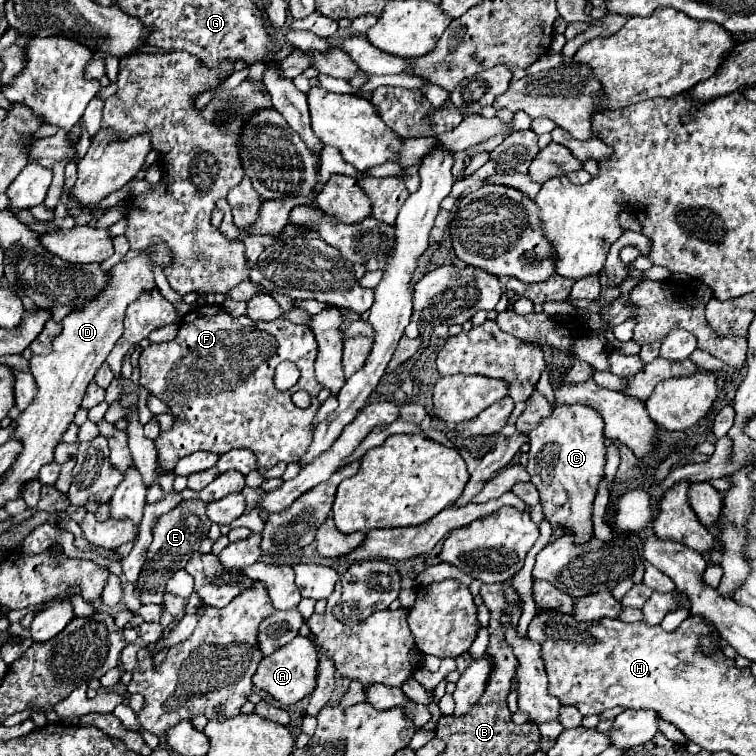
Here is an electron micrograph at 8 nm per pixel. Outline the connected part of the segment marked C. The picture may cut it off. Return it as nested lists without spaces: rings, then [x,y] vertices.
[[[556,404],[550,416],[544,416],[540,424],[528,434],[530,440],[530,460],[526,470],[532,476],[532,484],[540,490],[540,498],[544,502],[544,516],[552,524],[568,526],[568,530],[576,536],[576,542],[586,542],[592,538],[592,502],[598,492],[598,482],[604,476],[606,464],[606,444],[604,444],[604,424],[602,416],[594,412],[594,408],[582,404]]]

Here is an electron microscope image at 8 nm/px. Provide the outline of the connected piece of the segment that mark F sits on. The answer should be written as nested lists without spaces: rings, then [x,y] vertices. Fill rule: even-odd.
[[[218,304],[198,306],[188,312],[178,328],[178,336],[170,342],[150,344],[140,356],[140,384],[172,408],[176,424],[170,432],[162,432],[156,438],[158,460],[166,472],[172,472],[182,456],[196,450],[208,450],[214,454],[224,454],[232,448],[248,448],[258,458],[258,470],[270,470],[280,460],[296,462],[302,458],[312,444],[312,420],[320,402],[316,400],[322,386],[314,378],[314,360],[318,354],[318,342],[308,326],[292,324],[286,318],[276,318],[272,322],[254,322],[248,316],[232,316]],[[290,360],[302,372],[302,378],[290,390],[278,390],[274,386],[276,366]],[[296,390],[306,390],[312,398],[308,408],[298,408],[290,396]]]

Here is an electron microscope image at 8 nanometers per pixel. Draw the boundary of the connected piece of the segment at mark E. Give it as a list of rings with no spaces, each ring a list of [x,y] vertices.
[[[200,498],[194,500],[182,500],[176,508],[172,508],[170,512],[162,514],[158,518],[158,524],[154,526],[154,540],[148,548],[148,560],[144,564],[144,570],[140,574],[138,580],[138,588],[142,588],[142,604],[162,604],[162,596],[164,596],[164,586],[168,582],[168,578],[172,576],[172,572],[180,570],[186,566],[186,562],[190,560],[190,556],[194,552],[198,552],[202,540],[208,538],[208,530],[212,526],[208,514],[206,514],[206,502]]]

